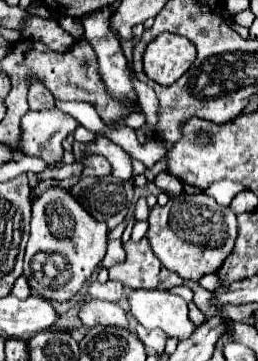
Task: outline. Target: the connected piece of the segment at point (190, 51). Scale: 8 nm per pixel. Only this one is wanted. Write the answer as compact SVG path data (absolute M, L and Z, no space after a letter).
M164 33L148 45L144 53L144 73L160 85L172 85L194 59L196 47L190 39Z

